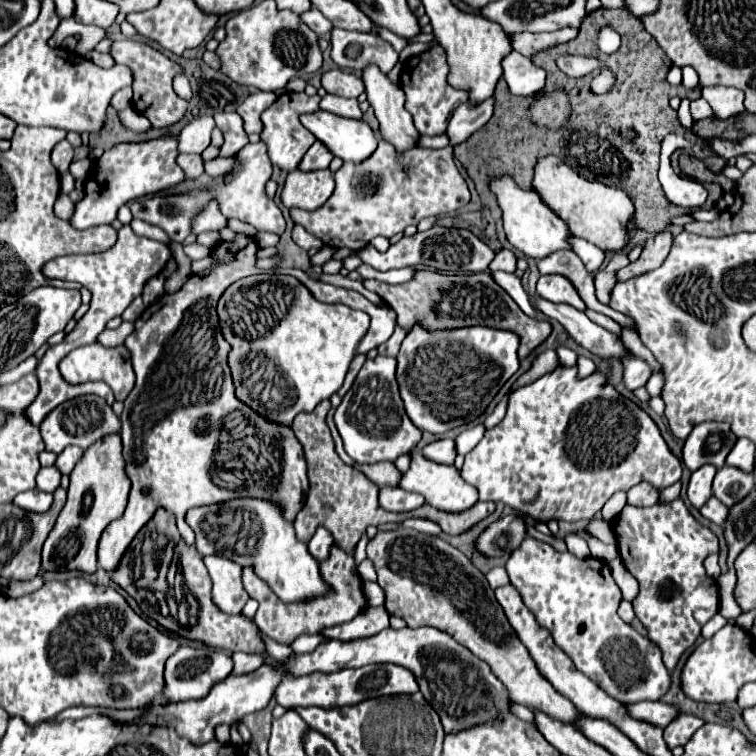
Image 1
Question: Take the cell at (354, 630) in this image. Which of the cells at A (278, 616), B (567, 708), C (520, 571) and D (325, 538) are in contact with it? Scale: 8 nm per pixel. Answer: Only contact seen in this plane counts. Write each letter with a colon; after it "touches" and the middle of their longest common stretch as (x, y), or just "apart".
A: touches (343, 622)
B: touches (386, 610)
C: apart
D: apart

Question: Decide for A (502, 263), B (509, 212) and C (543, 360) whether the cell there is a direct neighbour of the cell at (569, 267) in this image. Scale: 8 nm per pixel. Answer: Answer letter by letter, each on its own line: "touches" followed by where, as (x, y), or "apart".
A: apart
B: touches (553, 252)
C: apart

